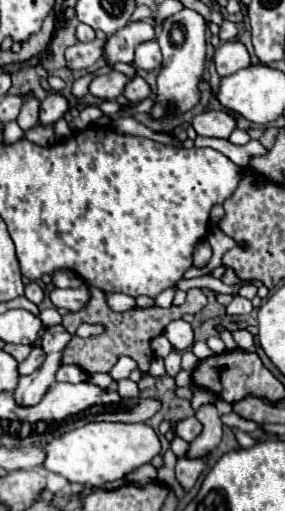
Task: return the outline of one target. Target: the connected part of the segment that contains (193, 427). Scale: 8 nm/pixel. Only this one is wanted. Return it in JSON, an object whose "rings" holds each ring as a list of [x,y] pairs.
{"rings":[[[187,417],[187,419],[183,419],[183,421],[179,421],[179,423],[175,425],[175,435],[190,443],[195,439],[195,435],[199,435],[201,429],[203,429],[203,427],[201,427],[201,423],[197,421],[197,417]]]}

